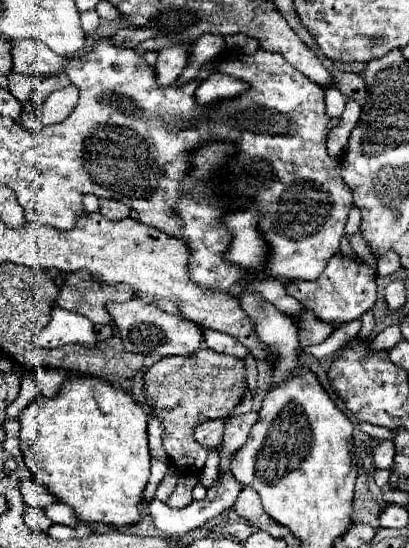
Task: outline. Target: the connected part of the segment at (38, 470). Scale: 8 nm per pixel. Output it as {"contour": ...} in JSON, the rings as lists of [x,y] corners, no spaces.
{"contour":[[[89,374],[67,376],[57,396],[39,396],[27,404],[17,416],[21,422],[21,452],[33,478],[43,484],[53,496],[69,504],[75,514],[97,526],[123,526],[139,522],[137,504],[149,480],[149,450],[147,450],[147,412],[129,394],[119,390],[111,380]]]}

